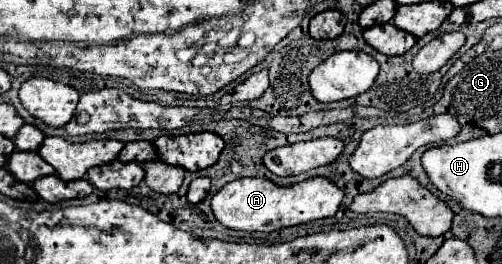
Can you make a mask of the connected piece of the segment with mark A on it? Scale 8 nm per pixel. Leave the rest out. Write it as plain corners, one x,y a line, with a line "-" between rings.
255,177
255,179
237,179
235,183
227,183
227,187
223,187
213,195
211,209
217,221
229,229
269,233
283,227
301,225
335,215
343,201
343,195
345,193
327,177
311,177
287,187
275,185
269,179

